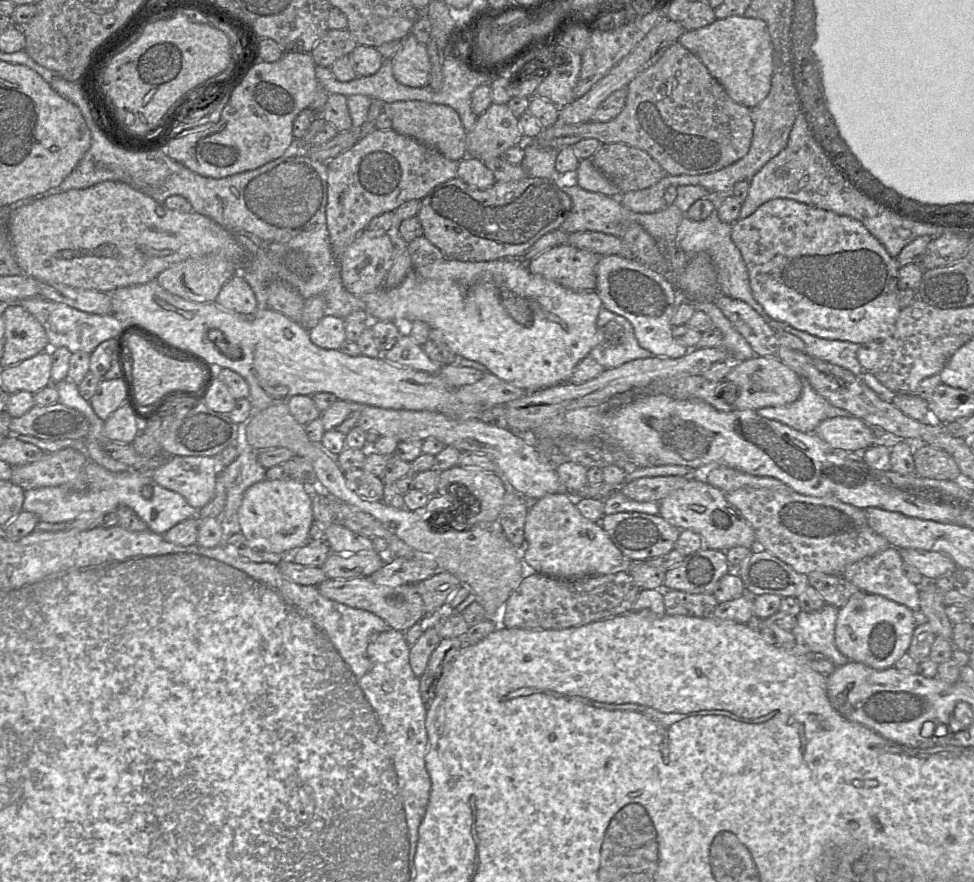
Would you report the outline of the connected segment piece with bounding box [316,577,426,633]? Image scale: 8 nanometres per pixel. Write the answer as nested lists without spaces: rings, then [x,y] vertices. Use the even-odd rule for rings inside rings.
[[[357,577],[353,579],[327,578],[316,587],[324,597],[353,608],[372,612],[391,628],[403,633],[426,616],[423,599],[416,591],[415,584],[386,586],[375,584],[368,577]]]

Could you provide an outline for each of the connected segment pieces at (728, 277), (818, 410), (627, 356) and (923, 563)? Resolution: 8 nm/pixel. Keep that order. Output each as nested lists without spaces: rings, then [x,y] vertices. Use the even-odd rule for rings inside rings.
[[[715,209],[706,219],[701,221],[694,221],[684,216],[678,226],[675,243],[689,257],[698,253],[708,254],[716,269],[721,293],[731,298],[744,301],[770,325],[770,321],[773,319],[765,312],[752,294],[746,264],[740,250],[732,240],[731,233],[732,224],[721,221],[717,209]]]
[[[804,384],[800,397],[793,403],[756,410],[760,416],[779,421],[800,432],[814,432],[825,419],[842,414],[842,411],[819,395],[810,385]]]
[[[602,307],[598,315],[597,326],[601,331],[601,343],[595,346],[588,356],[605,369],[618,367],[635,359],[654,356],[639,345],[633,326],[623,316]],[[610,321],[616,322],[622,328],[622,336],[618,343],[611,343],[604,338],[604,326]]]
[[[913,548],[899,549],[903,563],[915,567],[926,581],[933,581],[944,574],[955,573],[958,566],[948,556],[935,551]]]

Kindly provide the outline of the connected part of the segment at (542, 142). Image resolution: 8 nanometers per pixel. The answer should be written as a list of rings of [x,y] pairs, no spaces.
[[[676,42],[671,44],[664,52],[663,54],[646,70],[644,70],[643,72],[639,73],[628,85],[628,94],[627,94],[627,98],[626,98],[626,103],[625,106],[623,108],[623,110],[620,112],[619,115],[617,115],[614,119],[608,121],[608,122],[599,122],[599,121],[587,121],[587,122],[581,122],[581,123],[577,123],[577,124],[565,124],[563,122],[558,122],[551,125],[548,128],[544,128],[542,130],[542,132],[535,137],[534,139],[527,139],[527,140],[536,140],[536,143],[543,147],[543,148],[555,148],[555,149],[561,149],[567,146],[573,146],[574,144],[576,144],[577,142],[583,140],[583,139],[587,139],[587,138],[594,138],[599,140],[602,144],[611,144],[611,143],[624,143],[627,145],[630,145],[632,147],[641,149],[643,151],[645,151],[646,153],[648,153],[660,166],[661,168],[665,171],[666,175],[670,175],[670,176],[675,176],[675,175],[700,175],[700,174],[706,174],[706,173],[710,173],[710,172],[714,172],[717,171],[723,167],[726,167],[734,162],[736,162],[737,160],[741,159],[742,157],[744,157],[750,148],[751,145],[751,139],[752,139],[752,133],[753,133],[753,122],[750,118],[750,109],[748,109],[745,106],[739,105],[737,103],[735,103],[730,97],[729,95],[726,93],[726,91],[724,90],[724,88],[717,82],[717,80],[715,80],[708,72],[707,68],[704,66],[704,64],[698,59],[698,57],[696,57],[693,53],[691,53],[689,50],[687,50],[685,47],[683,47],[680,43]]]

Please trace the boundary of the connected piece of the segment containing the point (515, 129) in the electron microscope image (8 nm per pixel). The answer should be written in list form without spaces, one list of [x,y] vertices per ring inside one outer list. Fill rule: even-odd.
[[[492,103],[467,133],[467,156],[482,161],[497,158],[510,147],[523,145],[525,141],[519,118],[508,105]]]

